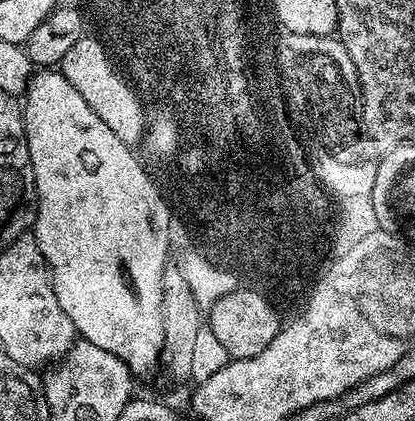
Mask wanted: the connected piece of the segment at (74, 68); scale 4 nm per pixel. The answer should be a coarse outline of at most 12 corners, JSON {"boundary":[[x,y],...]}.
{"boundary":[[100,37],[80,38],[59,73],[130,144],[146,107]]}

